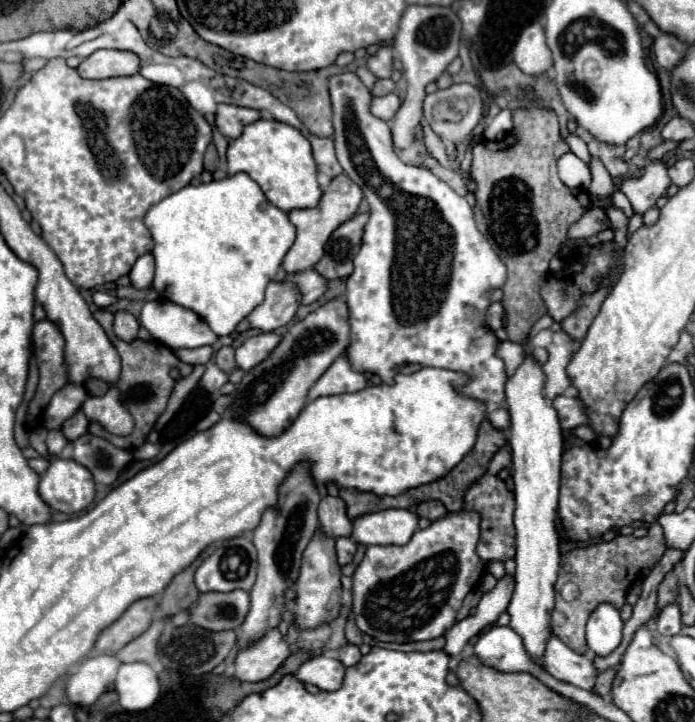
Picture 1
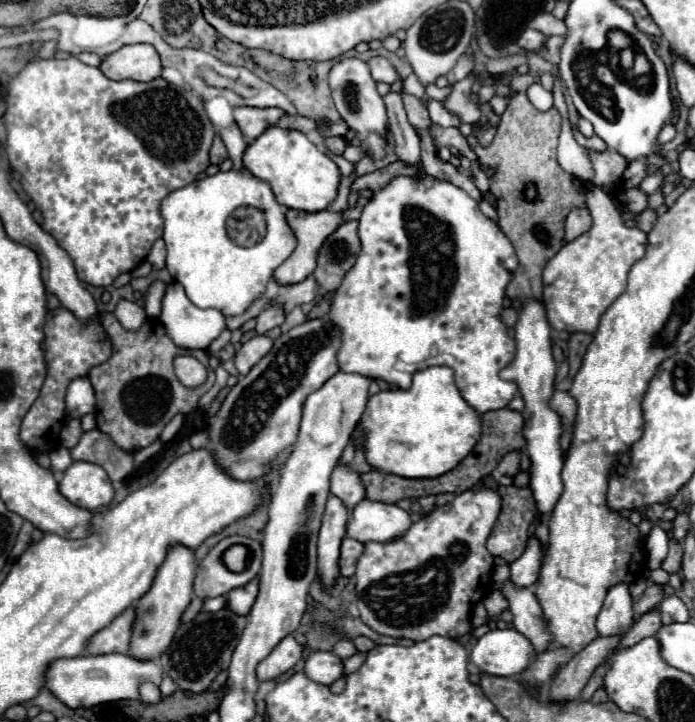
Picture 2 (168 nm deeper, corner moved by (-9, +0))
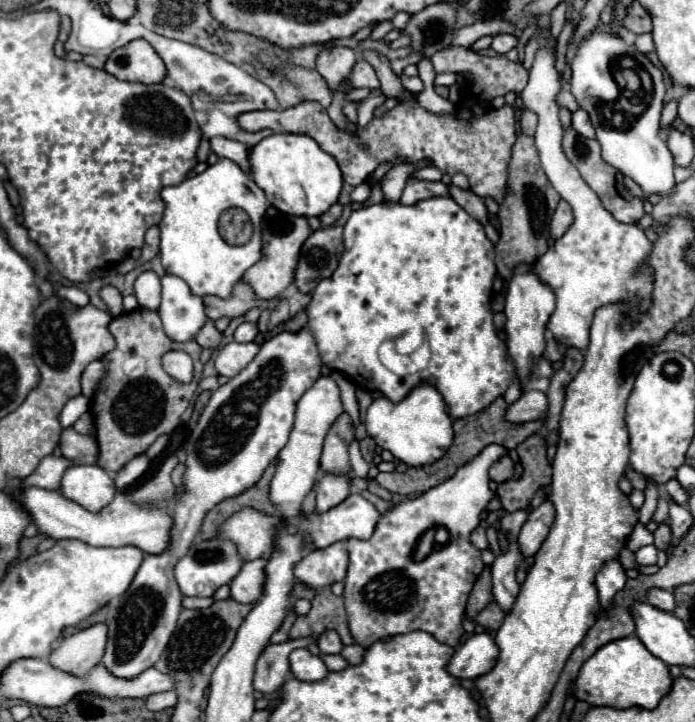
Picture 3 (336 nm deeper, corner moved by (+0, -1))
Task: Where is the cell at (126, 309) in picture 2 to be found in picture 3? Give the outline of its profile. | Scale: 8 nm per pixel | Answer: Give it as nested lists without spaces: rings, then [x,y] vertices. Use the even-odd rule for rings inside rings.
[[[112,285],[104,287],[104,289],[100,291],[100,297],[102,297],[102,301],[108,305],[108,313],[110,313],[112,317],[118,317],[118,315],[124,313],[122,295],[120,295],[120,291],[118,291],[116,287],[112,287]]]

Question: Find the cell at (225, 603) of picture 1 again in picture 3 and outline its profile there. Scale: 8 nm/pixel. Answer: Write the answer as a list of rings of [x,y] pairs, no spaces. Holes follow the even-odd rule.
[[[254,559],[244,563],[238,577],[234,577],[230,583],[230,597],[234,601],[248,605],[260,599],[264,585],[264,565],[266,559]]]

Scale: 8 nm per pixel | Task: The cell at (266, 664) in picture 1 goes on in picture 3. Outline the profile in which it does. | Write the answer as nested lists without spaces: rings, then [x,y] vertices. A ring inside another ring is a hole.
[[[288,639],[284,643],[272,643],[268,645],[260,659],[256,661],[256,673],[254,673],[254,689],[262,693],[274,693],[278,691],[290,671],[288,655],[298,649],[310,645],[310,639]]]

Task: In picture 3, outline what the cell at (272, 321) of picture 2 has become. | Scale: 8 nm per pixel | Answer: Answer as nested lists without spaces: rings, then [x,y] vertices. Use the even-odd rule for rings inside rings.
[[[242,323],[236,333],[234,333],[234,339],[240,341],[240,343],[250,343],[254,341],[254,337],[258,335],[258,325],[256,323]]]

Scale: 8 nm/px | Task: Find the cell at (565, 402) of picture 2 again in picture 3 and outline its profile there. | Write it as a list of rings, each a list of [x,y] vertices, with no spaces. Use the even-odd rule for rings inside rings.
[[[524,391],[522,397],[506,411],[506,419],[514,423],[526,423],[548,417],[548,397],[542,391]]]

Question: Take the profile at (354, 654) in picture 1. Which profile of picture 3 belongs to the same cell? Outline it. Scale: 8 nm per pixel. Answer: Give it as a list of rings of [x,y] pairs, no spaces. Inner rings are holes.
[[[326,631],[318,639],[318,649],[320,655],[330,655],[330,653],[340,653],[342,651],[342,641],[336,631]]]

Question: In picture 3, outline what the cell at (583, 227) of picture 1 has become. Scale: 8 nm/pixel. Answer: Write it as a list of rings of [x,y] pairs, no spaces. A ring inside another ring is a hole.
[[[560,201],[560,203],[558,203],[558,209],[556,209],[554,217],[552,217],[552,223],[550,223],[550,235],[552,235],[554,239],[562,237],[562,235],[570,229],[572,221],[574,221],[574,215],[572,215],[570,205],[568,205],[566,201]]]

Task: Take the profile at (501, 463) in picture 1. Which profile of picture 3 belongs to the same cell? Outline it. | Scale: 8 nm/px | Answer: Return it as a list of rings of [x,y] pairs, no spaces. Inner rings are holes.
[[[508,455],[500,457],[500,459],[490,467],[490,479],[496,481],[496,483],[508,481],[508,479],[512,477],[512,473],[514,473],[514,463],[512,463],[512,459],[510,459]]]

